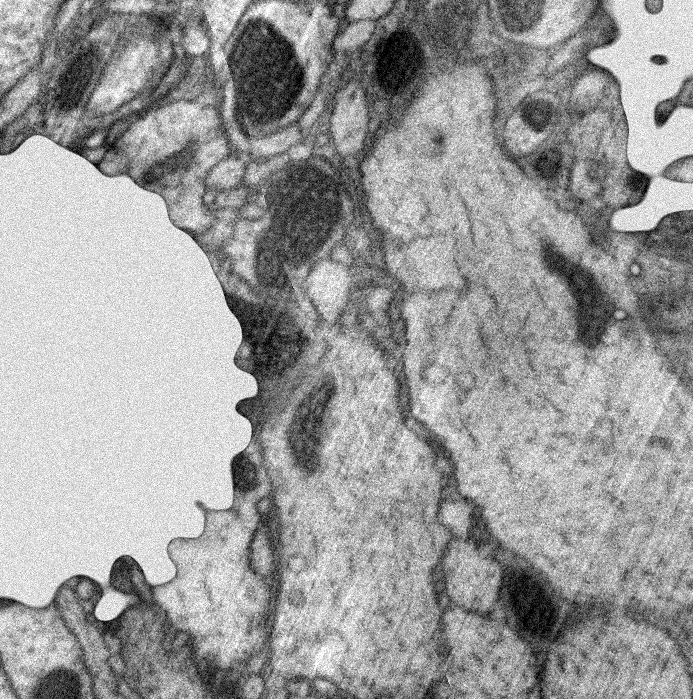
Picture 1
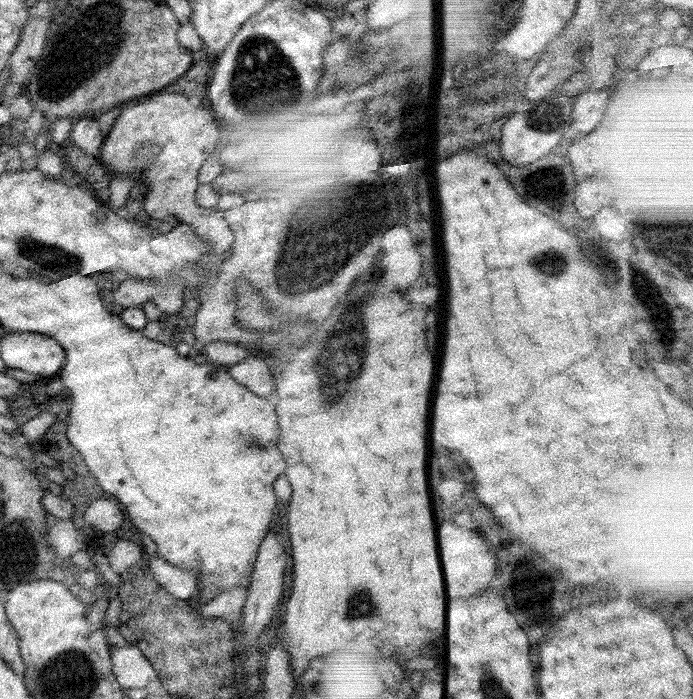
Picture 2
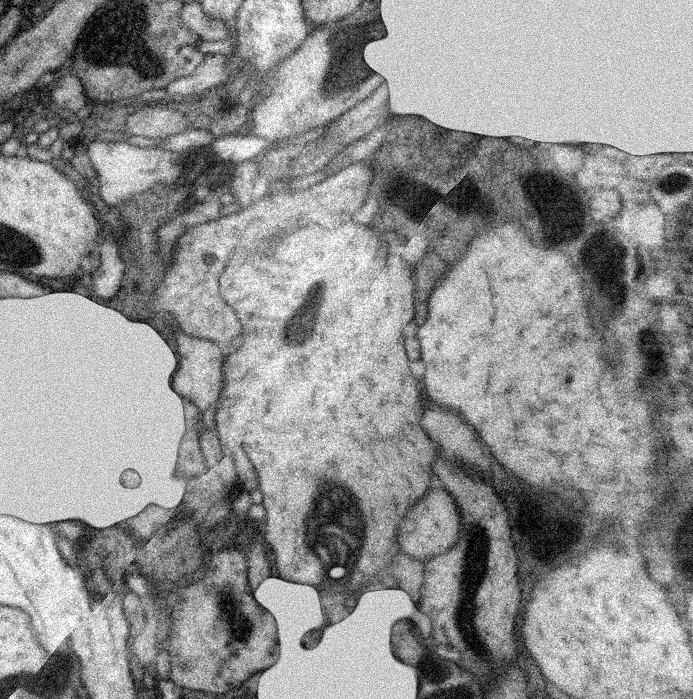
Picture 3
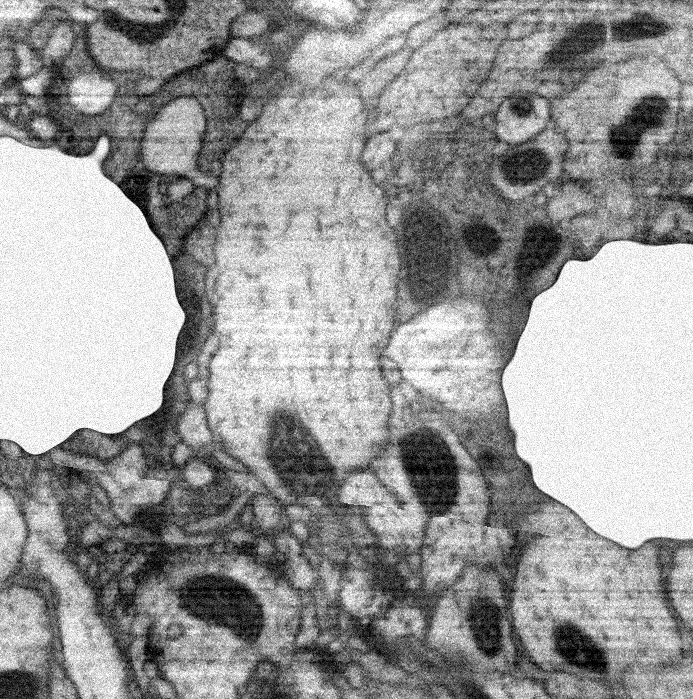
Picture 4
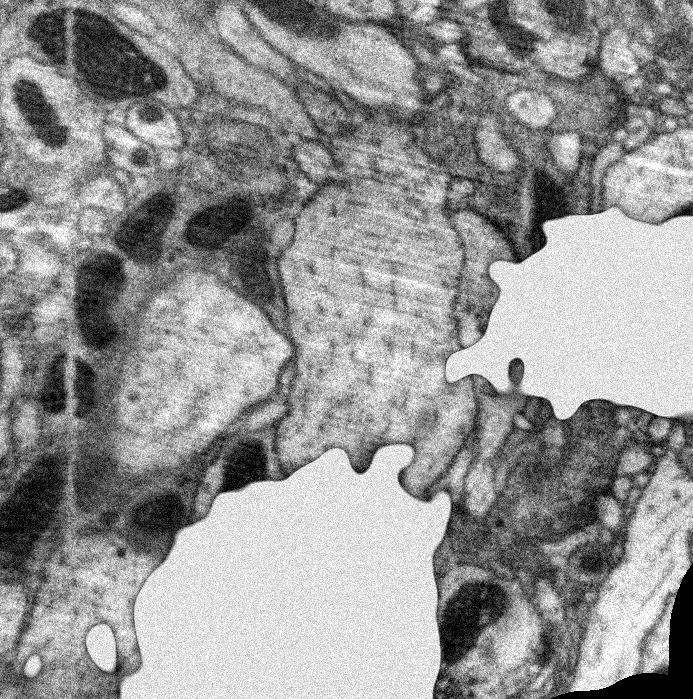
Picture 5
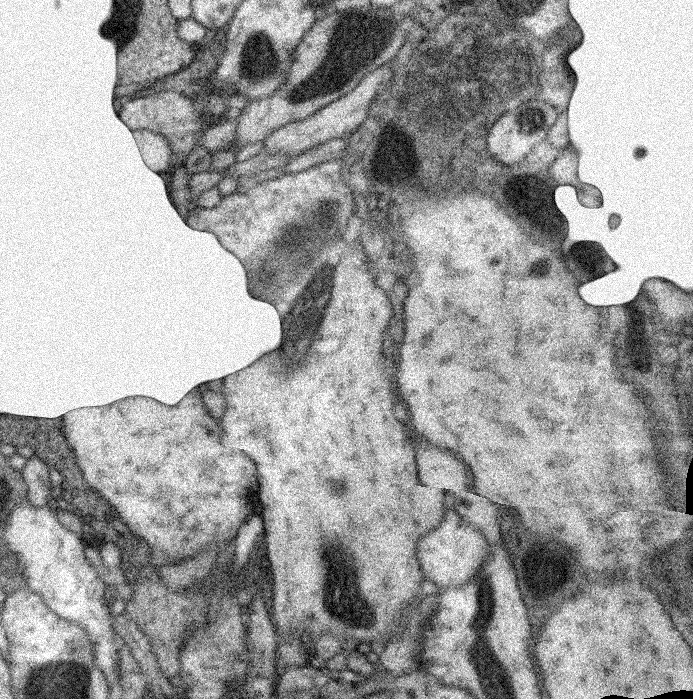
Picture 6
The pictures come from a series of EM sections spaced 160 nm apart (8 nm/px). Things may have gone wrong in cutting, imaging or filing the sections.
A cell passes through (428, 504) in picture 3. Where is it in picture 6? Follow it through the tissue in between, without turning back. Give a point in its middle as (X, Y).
(451, 556)

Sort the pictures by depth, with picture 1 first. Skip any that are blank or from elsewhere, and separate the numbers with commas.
1, 2, 6, 3, 5, 4

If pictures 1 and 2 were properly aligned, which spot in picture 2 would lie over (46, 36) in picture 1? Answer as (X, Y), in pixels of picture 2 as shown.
(31, 28)

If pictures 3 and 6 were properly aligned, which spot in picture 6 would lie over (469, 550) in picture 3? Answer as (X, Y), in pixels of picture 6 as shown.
(472, 564)

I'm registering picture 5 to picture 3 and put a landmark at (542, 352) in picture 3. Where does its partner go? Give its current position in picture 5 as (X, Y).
(159, 364)

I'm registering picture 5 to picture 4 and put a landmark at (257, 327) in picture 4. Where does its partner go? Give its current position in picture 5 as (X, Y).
(420, 329)

